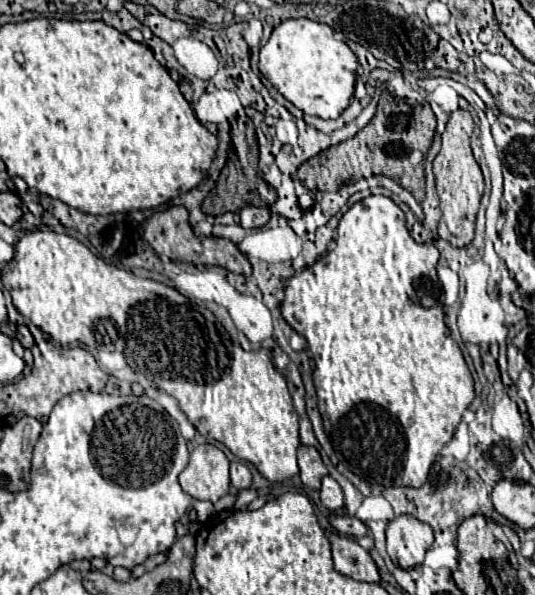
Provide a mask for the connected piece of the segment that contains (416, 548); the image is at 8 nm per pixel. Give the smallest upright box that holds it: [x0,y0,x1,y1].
[387,515,433,569]

